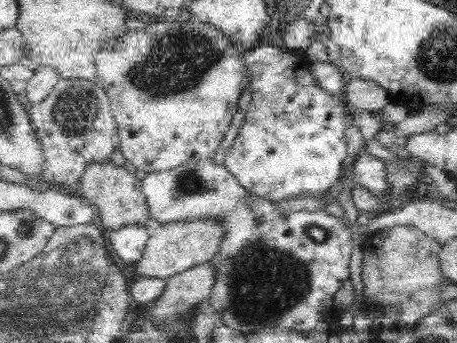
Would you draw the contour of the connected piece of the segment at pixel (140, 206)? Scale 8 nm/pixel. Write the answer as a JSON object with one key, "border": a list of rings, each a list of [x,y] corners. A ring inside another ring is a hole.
{"border":[[[91,162],[79,181],[79,193],[99,208],[97,222],[104,230],[112,230],[129,224],[148,227],[148,207],[142,191],[141,179],[128,173],[125,167],[109,162]]]}

